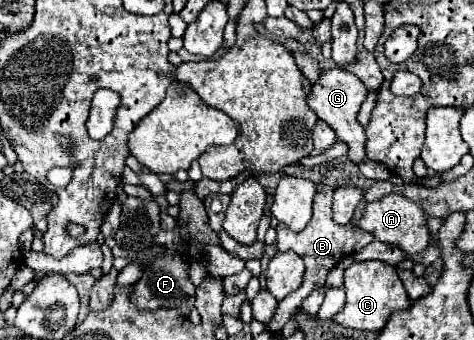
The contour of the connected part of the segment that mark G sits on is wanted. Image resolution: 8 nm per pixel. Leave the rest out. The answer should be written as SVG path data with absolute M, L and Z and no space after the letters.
M330 69L330 71L322 71L320 79L312 87L312 93L308 95L310 109L334 129L338 141L348 145L348 159L356 165L360 165L366 159L366 133L364 127L358 123L358 111L366 101L366 93L368 89L364 87L364 83L356 81L352 73L344 69Z

